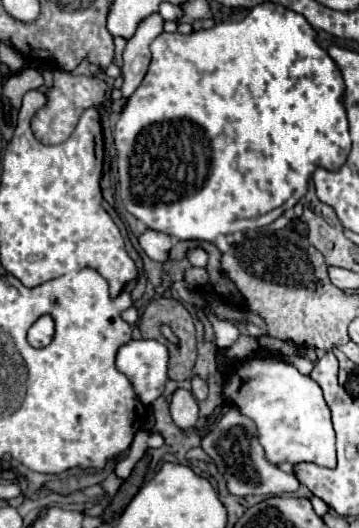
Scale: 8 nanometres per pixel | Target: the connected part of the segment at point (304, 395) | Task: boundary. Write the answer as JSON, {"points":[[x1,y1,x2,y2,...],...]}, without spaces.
{"points":[[267,355,265,359,261,357,251,357,243,361,235,375,229,377,223,383,223,397,231,399,243,415,251,417,257,425,259,431,259,441,265,449,265,455,271,463,299,463,299,461,313,461,321,467,335,467,335,431,331,425,331,413,329,407,323,399,321,387,311,381,307,375,301,375,295,367,281,363,277,357]]}

